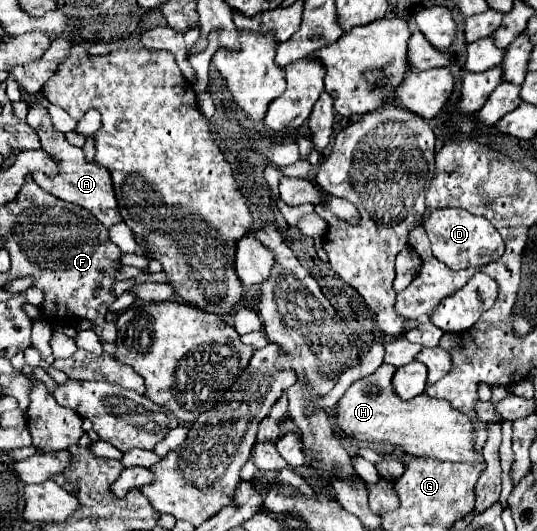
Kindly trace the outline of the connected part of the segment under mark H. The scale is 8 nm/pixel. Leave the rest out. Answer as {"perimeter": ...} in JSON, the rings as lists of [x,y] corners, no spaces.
{"perimeter":[[[381,365],[367,377],[357,379],[339,399],[333,415],[337,429],[357,441],[399,447],[413,457],[435,457],[441,461],[475,461],[473,427],[469,419],[455,411],[445,399],[431,399],[425,393],[403,401],[393,393],[391,377],[395,367]]]}

